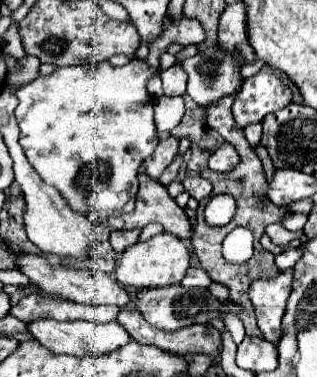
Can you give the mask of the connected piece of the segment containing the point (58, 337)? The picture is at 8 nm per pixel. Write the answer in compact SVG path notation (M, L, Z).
M40 319L28 323L28 331L52 353L64 353L64 355L74 355L74 357L86 357L86 355L102 355L114 349L120 349L128 343L132 343L132 337L128 331L112 321L112 323L90 323L90 321L52 321L52 319Z

